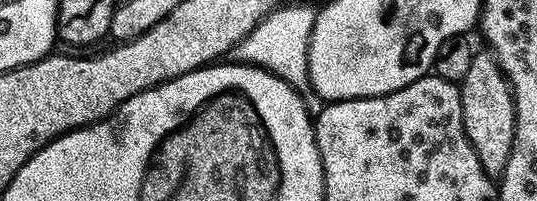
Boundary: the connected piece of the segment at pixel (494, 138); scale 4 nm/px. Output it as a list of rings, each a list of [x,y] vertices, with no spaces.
[[[487,50],[476,51],[469,65],[469,72],[465,74],[459,84],[461,94],[461,114],[465,134],[481,162],[481,166],[492,178],[502,177],[505,162],[511,157],[513,134],[515,133],[515,98],[511,94],[511,87],[505,74],[499,68],[495,57]]]

